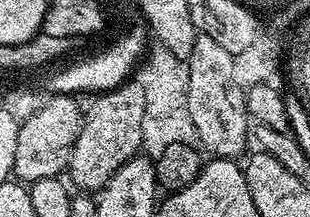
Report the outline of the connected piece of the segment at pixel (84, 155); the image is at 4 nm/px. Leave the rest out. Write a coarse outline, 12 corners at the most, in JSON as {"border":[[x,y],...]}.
{"border":[[126,80],[84,107],[67,174],[100,191],[143,140],[145,93]]}

